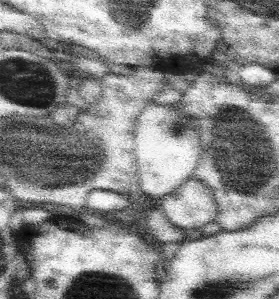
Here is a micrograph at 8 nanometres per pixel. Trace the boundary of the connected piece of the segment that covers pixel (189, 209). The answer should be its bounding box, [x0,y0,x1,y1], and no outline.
[160,175,218,232]

